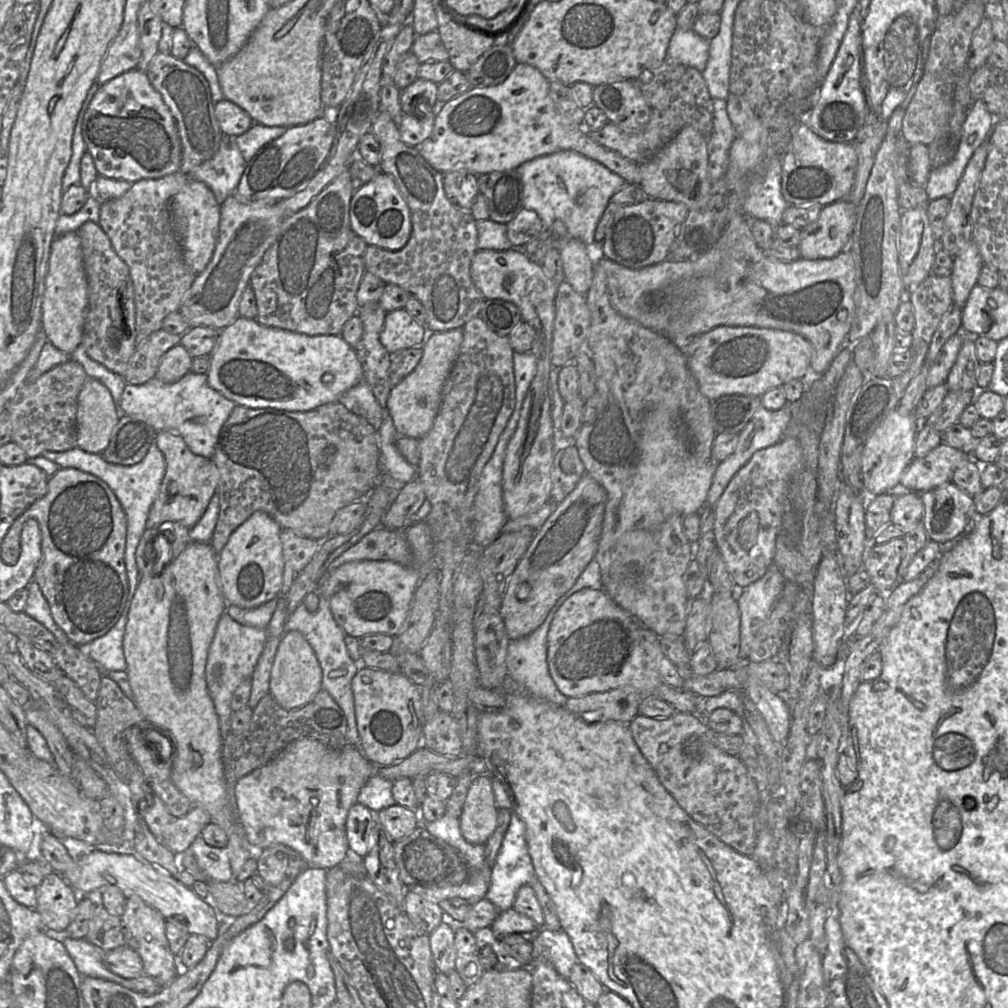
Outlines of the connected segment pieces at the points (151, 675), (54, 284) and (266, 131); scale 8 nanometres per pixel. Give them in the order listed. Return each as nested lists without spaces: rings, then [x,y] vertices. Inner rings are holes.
[[[190,541],[186,548],[174,558],[163,570],[163,572],[154,577],[141,577],[134,597],[132,599],[130,611],[128,614],[124,640],[123,650],[127,663],[126,672],[128,674],[129,682],[133,690],[135,697],[135,704],[137,708],[142,712],[145,720],[155,724],[162,731],[166,732],[163,739],[160,740],[160,744],[164,746],[172,747],[171,751],[175,752],[175,757],[172,765],[171,778],[176,787],[189,799],[194,807],[202,807],[210,814],[211,822],[220,826],[227,834],[228,845],[227,848],[231,850],[231,869],[233,879],[237,881],[238,876],[242,870],[245,862],[252,856],[257,854],[257,850],[249,843],[246,837],[245,829],[242,823],[239,821],[235,807],[231,804],[227,786],[224,776],[224,766],[222,761],[222,745],[223,740],[220,733],[219,718],[215,710],[213,700],[208,692],[205,669],[208,657],[209,648],[215,636],[216,627],[219,619],[227,610],[227,602],[222,594],[219,585],[218,574],[218,554],[214,551],[211,542],[195,542]],[[159,586],[163,586],[164,595],[162,598],[158,598],[156,591]]]
[[[67,232],[52,241],[45,278],[42,329],[48,341],[59,350],[71,355],[82,343],[88,304],[88,280],[84,267],[81,239],[78,232]]]
[[[254,123],[246,133],[234,139],[244,160],[248,163],[261,148],[279,138],[288,128],[289,127],[269,127]]]

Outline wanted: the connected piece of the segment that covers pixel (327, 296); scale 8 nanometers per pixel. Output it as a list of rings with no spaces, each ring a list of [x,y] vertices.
[[[347,167],[307,206],[285,217],[274,242],[250,278],[260,324],[310,336],[340,335],[345,323],[357,315],[356,295],[366,272],[364,253],[368,244],[351,228],[350,202],[354,192]]]

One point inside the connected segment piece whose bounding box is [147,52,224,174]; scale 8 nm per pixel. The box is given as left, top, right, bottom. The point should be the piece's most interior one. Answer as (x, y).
(185, 90)

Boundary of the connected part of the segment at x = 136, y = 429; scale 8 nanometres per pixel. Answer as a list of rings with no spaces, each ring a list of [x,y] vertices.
[[[124,415],[114,428],[110,442],[101,455],[109,463],[124,466],[137,464],[147,455],[157,432],[144,419]]]

